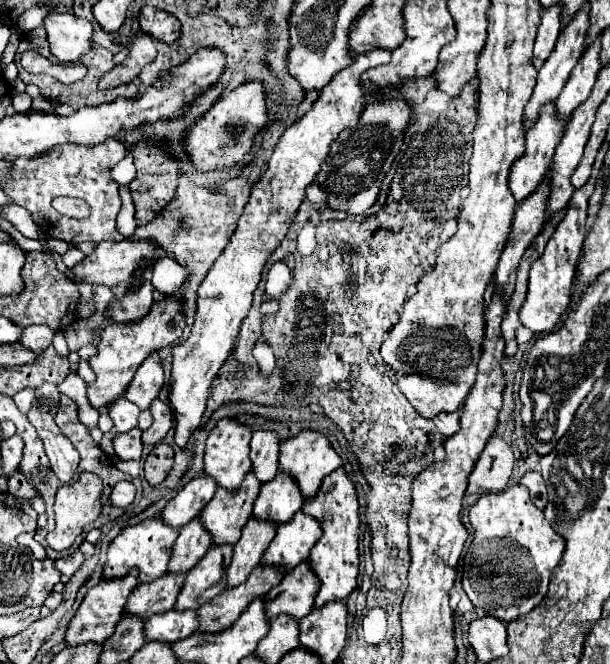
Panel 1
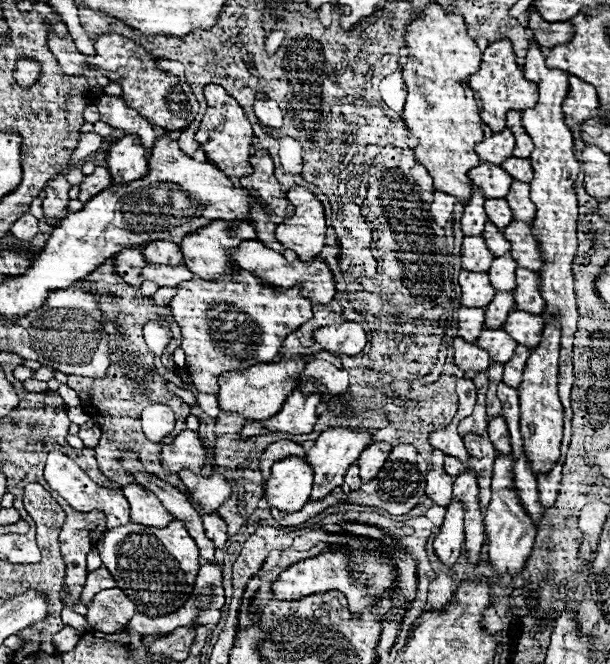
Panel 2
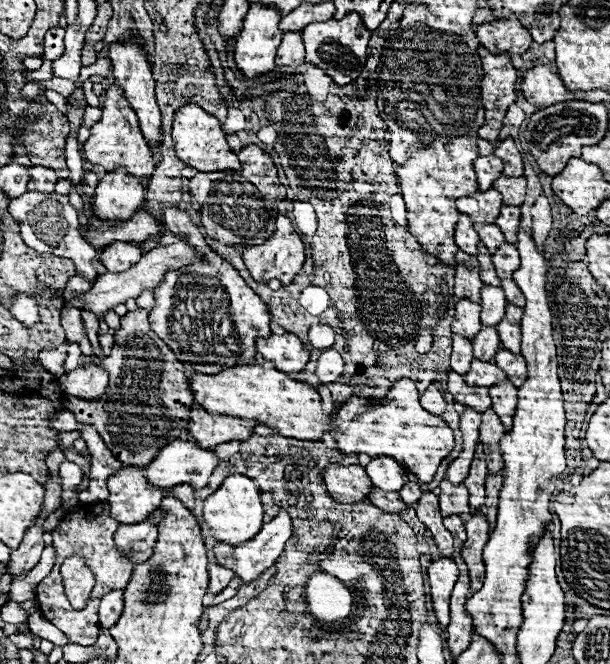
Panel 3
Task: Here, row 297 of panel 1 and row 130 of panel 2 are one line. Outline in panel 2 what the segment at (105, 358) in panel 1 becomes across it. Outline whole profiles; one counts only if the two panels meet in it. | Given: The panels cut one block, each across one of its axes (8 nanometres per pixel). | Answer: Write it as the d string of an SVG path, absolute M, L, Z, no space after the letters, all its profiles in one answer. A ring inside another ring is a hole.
M50 28L48 48L54 52L54 58L60 66L60 70L64 70L68 76L80 76L84 70L98 70L104 76L108 76L112 82L120 82L124 88L122 96L124 96L126 104L130 108L134 108L136 112L140 112L140 116L144 116L150 124L156 124L156 126L164 128L166 132L186 128L188 124L192 124L194 116L198 114L198 100L196 100L190 84L182 82L176 76L168 76L164 70L158 68L158 56L146 52L142 46L134 44L132 40L128 40L120 34L114 34L114 32L98 34L94 38L96 54L86 56L86 54L78 52L72 36L60 38Z

